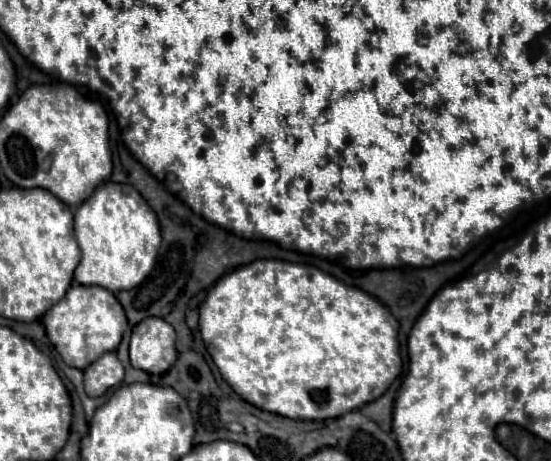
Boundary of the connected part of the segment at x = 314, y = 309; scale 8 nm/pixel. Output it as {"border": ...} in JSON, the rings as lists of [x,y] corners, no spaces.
{"border":[[[255,260],[247,266],[241,266],[229,274],[225,274],[217,284],[209,290],[205,302],[199,308],[199,330],[203,336],[203,342],[217,364],[223,380],[249,404],[279,414],[287,418],[297,418],[297,420],[327,420],[327,418],[339,418],[345,412],[351,412],[355,408],[361,408],[363,404],[379,398],[389,384],[399,376],[401,372],[401,356],[399,356],[399,342],[397,342],[397,330],[399,322],[391,316],[391,312],[379,302],[375,297],[367,292],[350,286],[337,280],[330,274],[325,274],[321,270],[309,264],[287,262],[285,260]]]}

